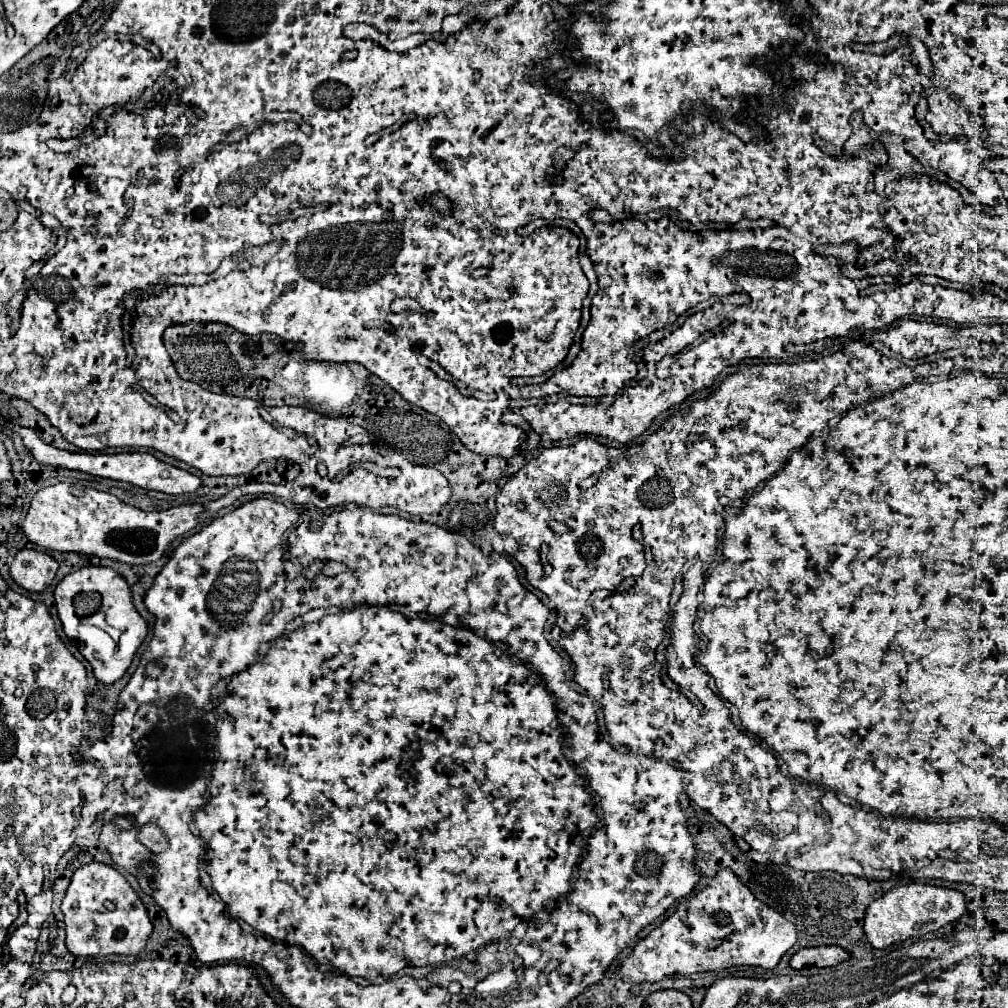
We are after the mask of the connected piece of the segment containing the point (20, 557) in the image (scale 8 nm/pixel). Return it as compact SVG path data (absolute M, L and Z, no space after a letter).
M32 548L20 550L10 564L10 576L14 582L32 592L46 590L52 584L56 570L58 562L50 554Z

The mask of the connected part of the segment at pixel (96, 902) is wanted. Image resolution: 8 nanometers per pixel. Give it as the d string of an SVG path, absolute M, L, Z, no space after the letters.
M100 862L86 864L74 872L62 900L62 912L66 926L66 946L74 956L138 956L152 932L152 922L142 898L118 870Z

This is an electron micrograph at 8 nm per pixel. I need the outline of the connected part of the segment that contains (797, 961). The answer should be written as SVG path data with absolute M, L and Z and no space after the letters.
M818 946L818 948L804 948L796 952L790 960L790 966L796 970L806 968L806 966L826 968L826 966L836 966L848 958L850 958L848 952L838 946Z

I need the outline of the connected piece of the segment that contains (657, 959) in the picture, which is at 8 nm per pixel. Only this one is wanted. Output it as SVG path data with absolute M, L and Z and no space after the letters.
M722 868L702 890L688 898L686 904L680 904L658 930L652 930L646 938L638 940L630 958L622 962L616 974L622 980L628 978L634 984L642 984L732 966L776 968L780 958L794 944L794 924L782 918L774 908L756 900L750 888L746 888L730 868Z

